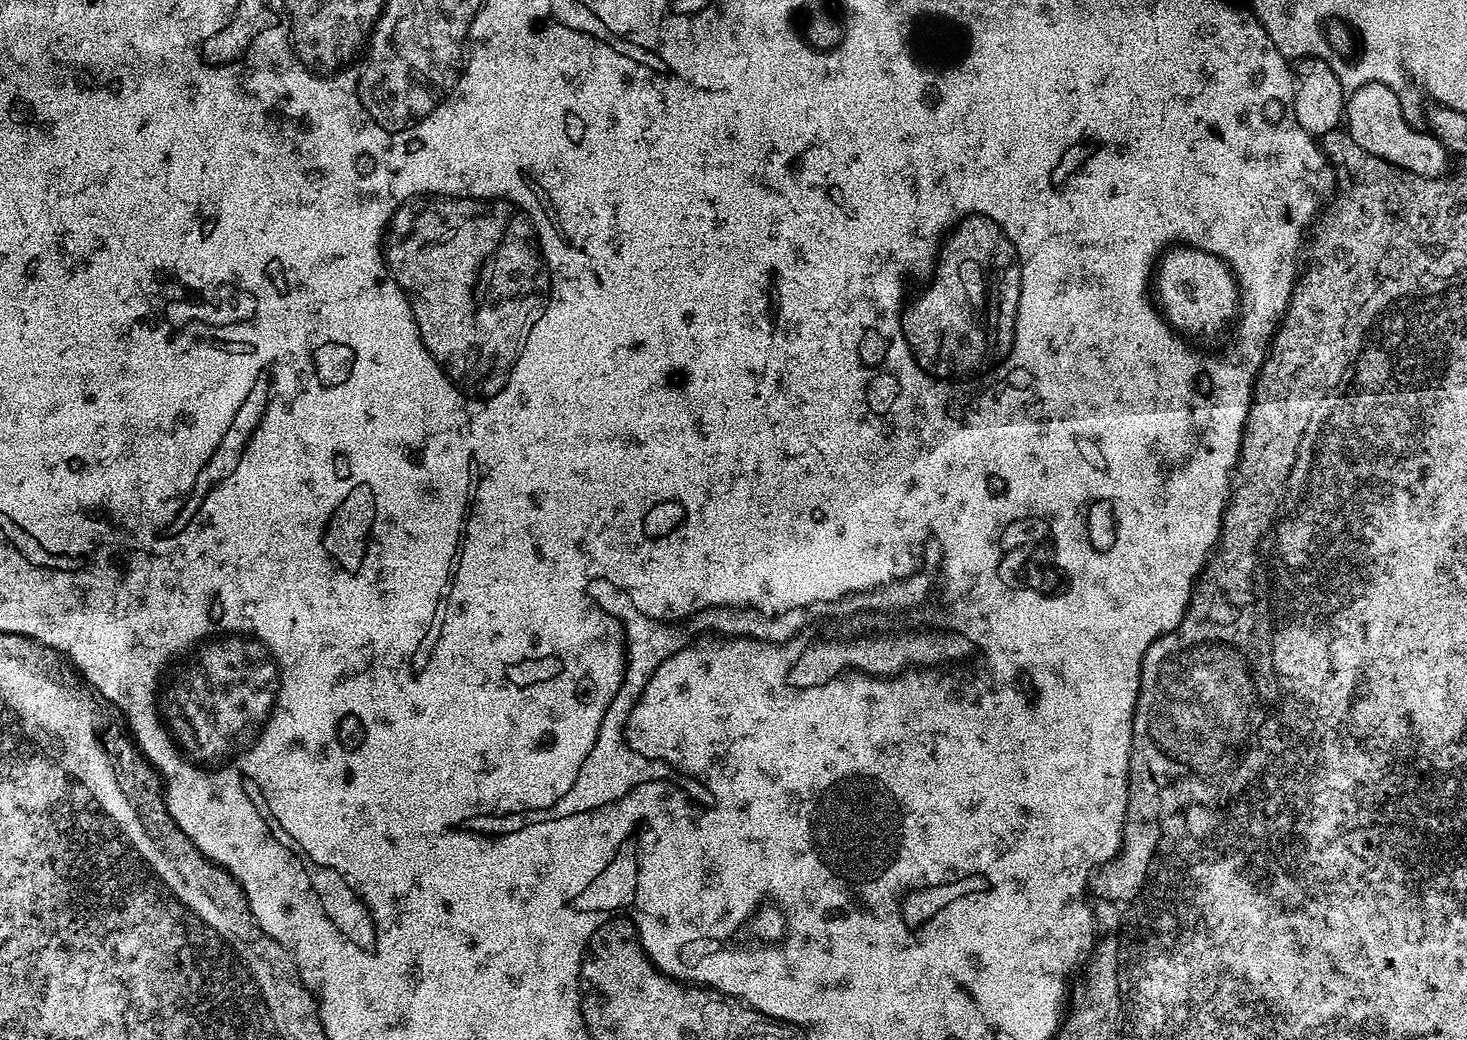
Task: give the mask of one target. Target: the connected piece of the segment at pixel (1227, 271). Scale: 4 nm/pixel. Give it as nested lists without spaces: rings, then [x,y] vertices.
[[[1172,246],[1161,255],[1154,269],[1154,296],[1158,301],[1159,311],[1168,321],[1168,327],[1192,342],[1214,339],[1228,323],[1229,327],[1238,316],[1240,290],[1236,287],[1236,277],[1233,276],[1232,269],[1214,254],[1206,254],[1197,248]]]

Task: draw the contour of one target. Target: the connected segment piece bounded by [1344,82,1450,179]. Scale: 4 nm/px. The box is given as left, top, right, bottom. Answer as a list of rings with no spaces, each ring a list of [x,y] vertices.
[[[1364,83],[1362,86],[1353,89],[1345,101],[1344,124],[1348,136],[1354,139],[1356,145],[1393,167],[1412,172],[1415,176],[1430,177],[1432,179],[1441,179],[1449,171],[1449,151],[1431,133],[1424,130],[1423,132],[1412,130],[1413,125],[1405,118],[1404,111],[1401,108],[1400,96],[1385,83]]]

